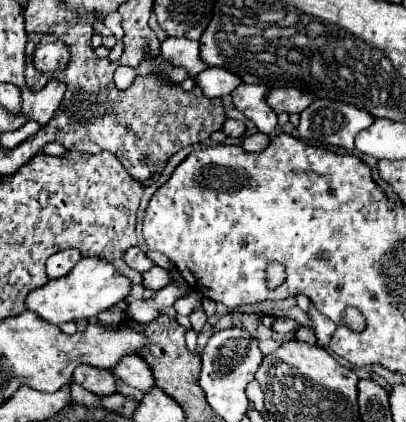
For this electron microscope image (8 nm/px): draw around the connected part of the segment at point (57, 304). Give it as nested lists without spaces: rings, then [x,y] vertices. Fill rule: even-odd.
[[[82,257],[78,261],[78,265],[70,271],[70,275],[48,281],[48,285],[42,289],[34,289],[26,297],[26,307],[32,309],[34,313],[38,313],[44,321],[48,321],[52,325],[60,325],[64,321],[96,317],[98,313],[124,301],[130,293],[130,287],[132,287],[132,283],[128,281],[128,277],[118,273],[110,261]]]

